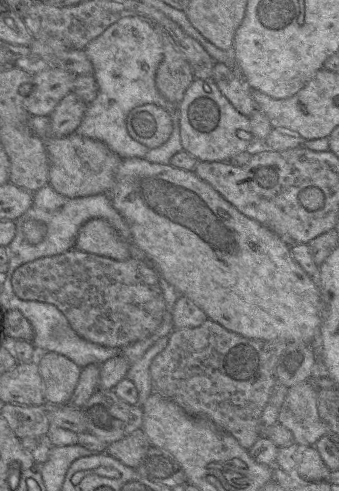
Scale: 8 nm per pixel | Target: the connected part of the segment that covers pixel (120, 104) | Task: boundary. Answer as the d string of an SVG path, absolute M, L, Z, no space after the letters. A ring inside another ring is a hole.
M141 17L122 18L109 26L100 36L92 40L86 46L85 53L93 65L93 76L98 83L99 93L93 102L87 104L84 117L76 133L105 143L121 159L145 158L151 163L170 164L171 158L183 150L180 139L179 111L178 105L168 102L156 87L155 76L157 68L163 60L163 44L154 25ZM146 104L155 104L162 107L170 113L173 120L173 131L170 138L162 146L155 149L149 149L134 140L126 127L129 112L136 107Z

